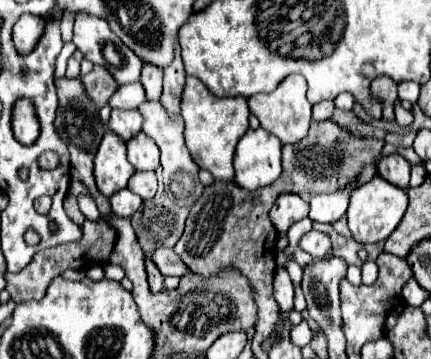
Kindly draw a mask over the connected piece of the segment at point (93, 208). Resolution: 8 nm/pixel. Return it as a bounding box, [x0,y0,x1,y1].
[79,195,101,221]

